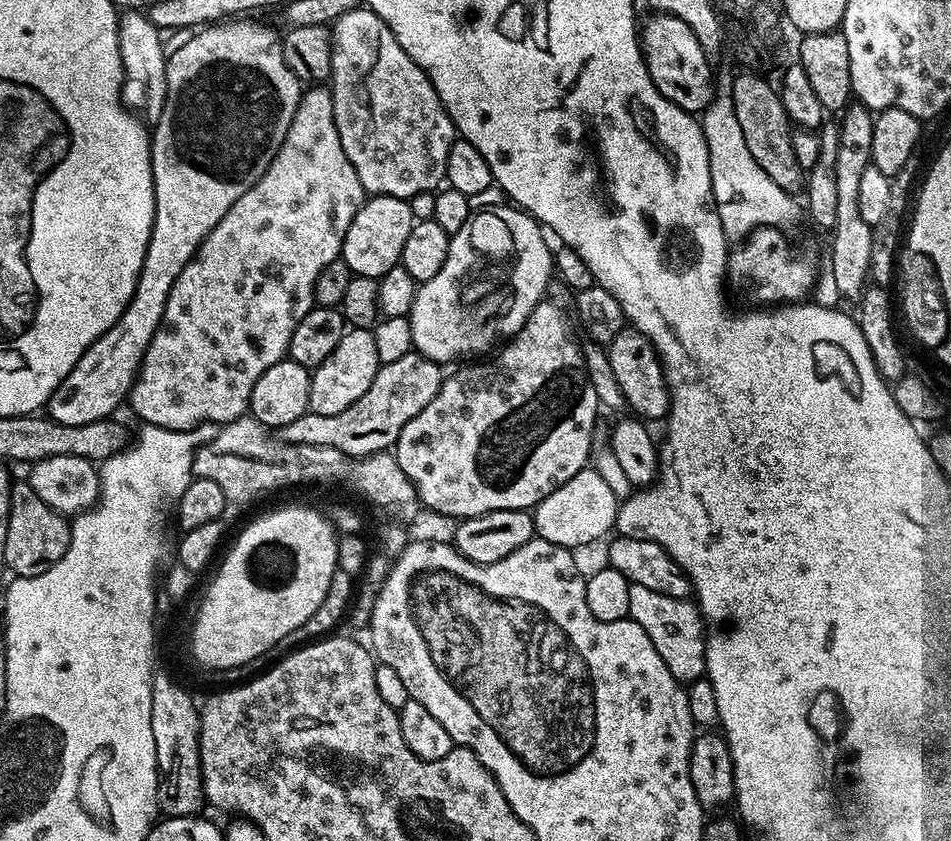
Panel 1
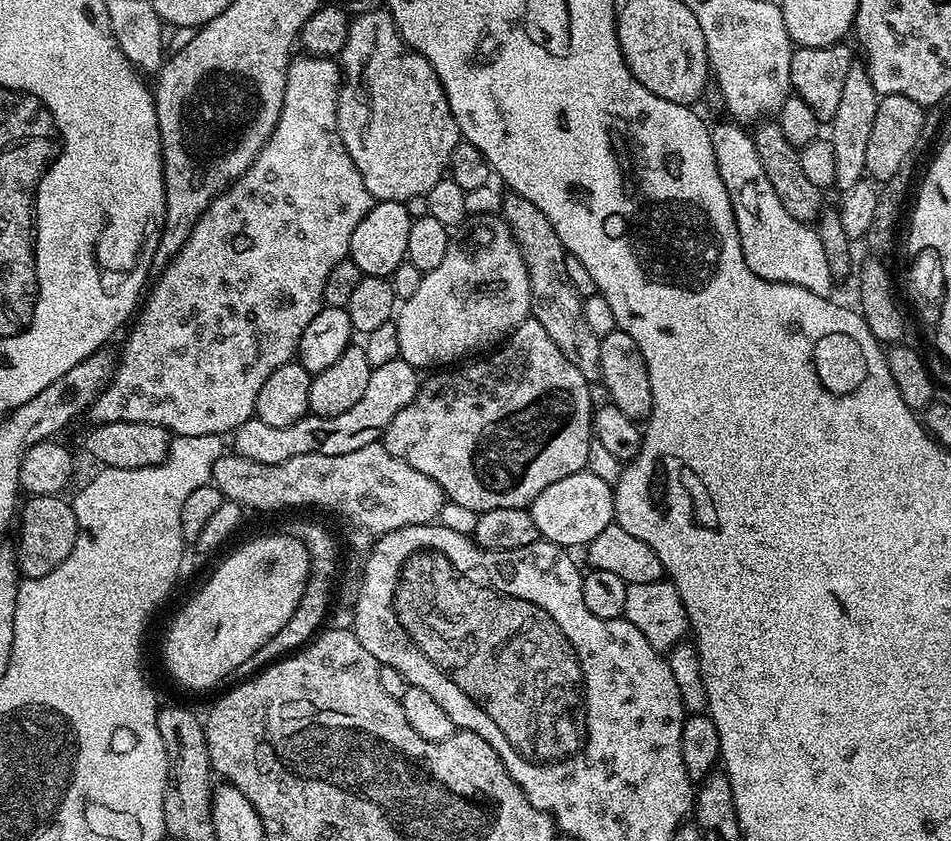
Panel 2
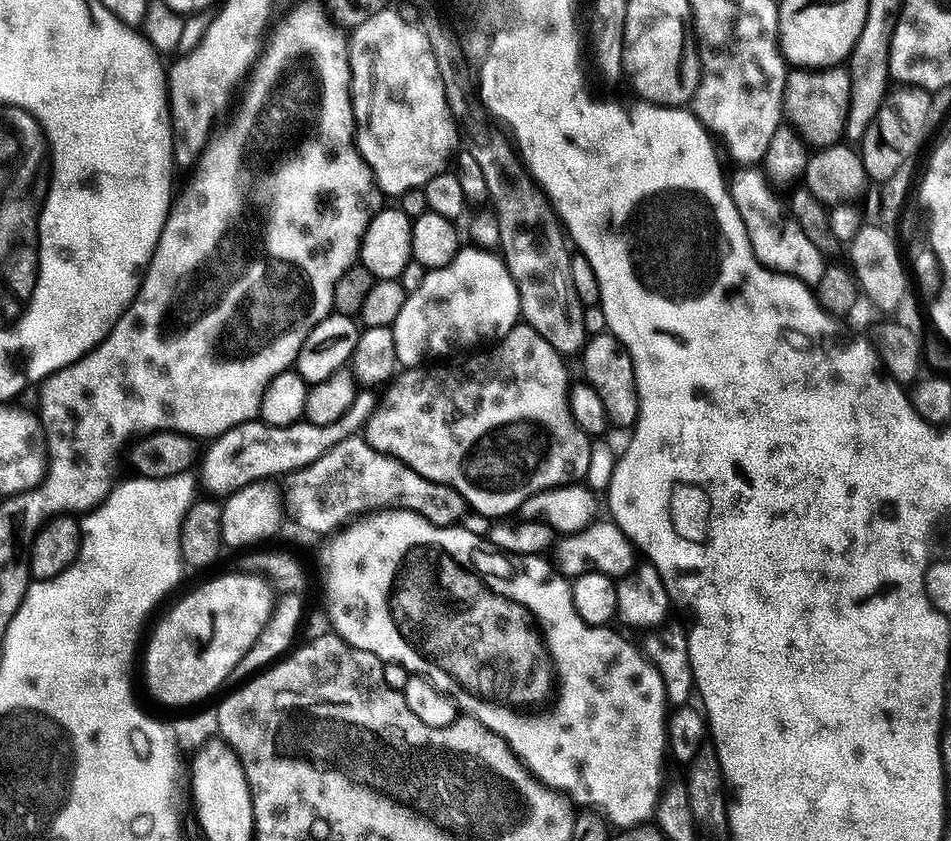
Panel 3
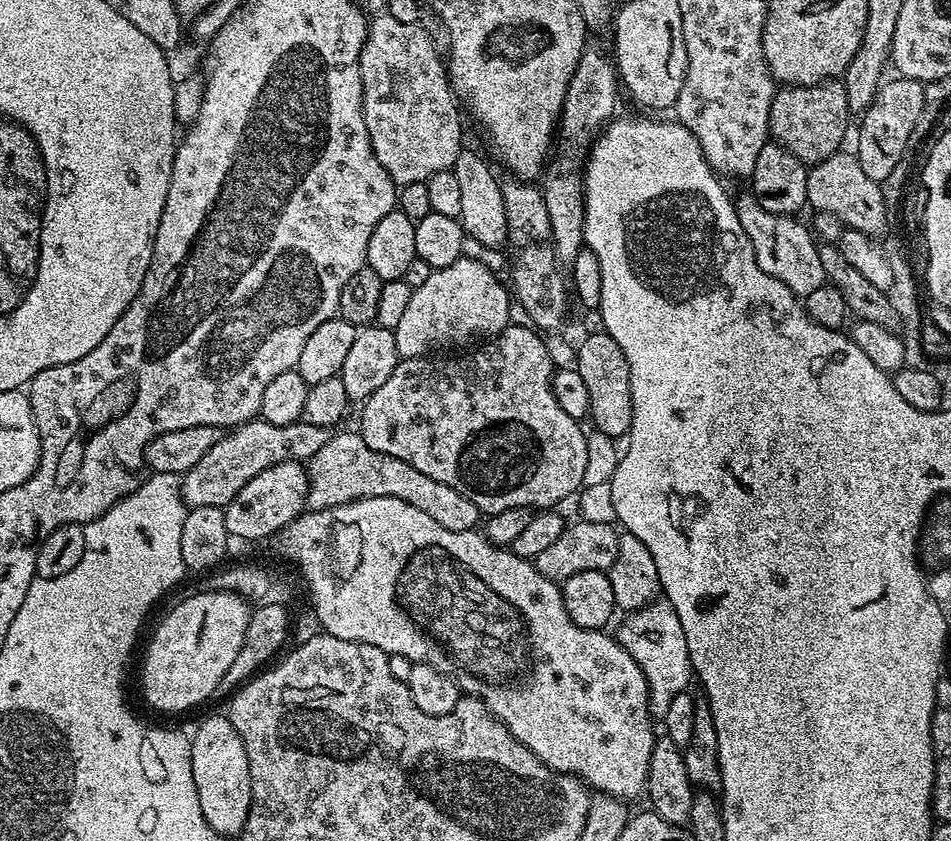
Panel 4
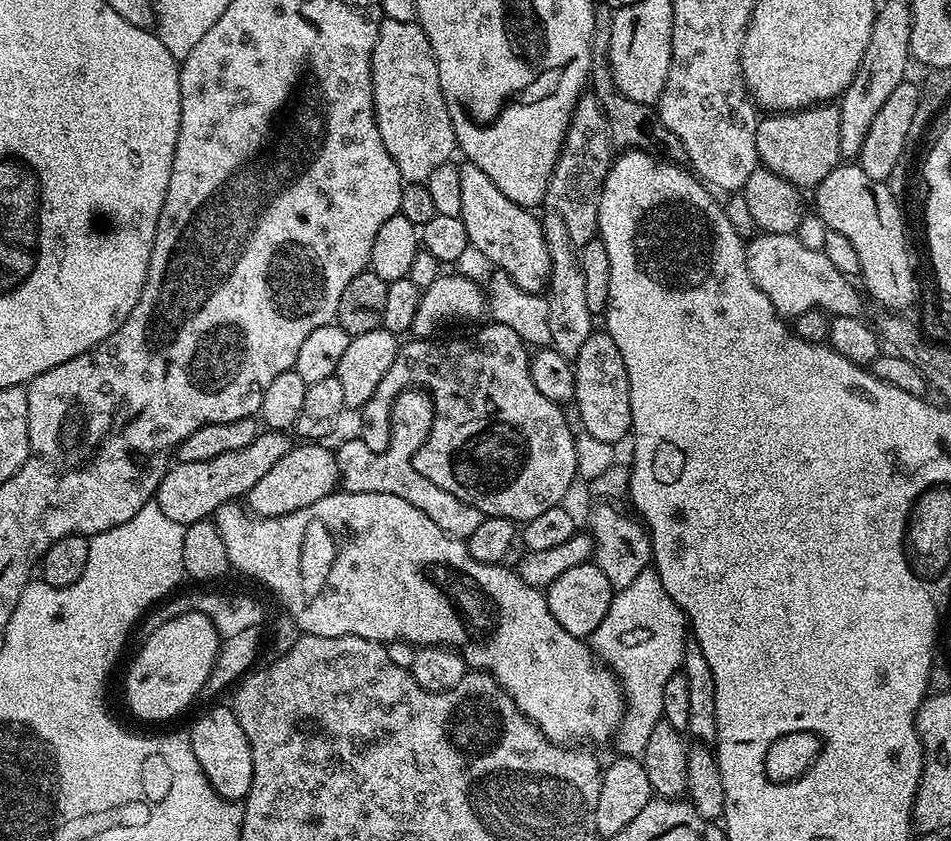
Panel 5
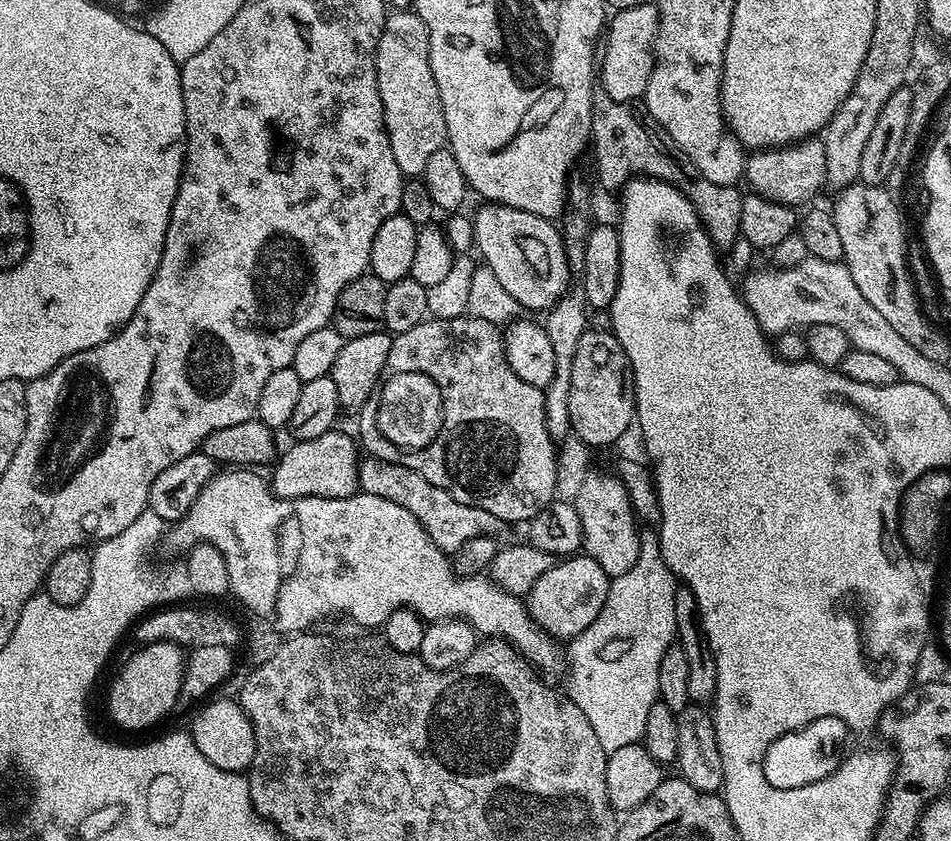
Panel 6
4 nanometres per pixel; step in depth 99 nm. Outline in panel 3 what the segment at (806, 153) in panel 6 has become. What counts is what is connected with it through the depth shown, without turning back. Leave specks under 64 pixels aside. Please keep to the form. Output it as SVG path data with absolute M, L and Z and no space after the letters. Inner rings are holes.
M844 66L789 71L784 83L784 120L813 149L837 143L844 136L850 78Z

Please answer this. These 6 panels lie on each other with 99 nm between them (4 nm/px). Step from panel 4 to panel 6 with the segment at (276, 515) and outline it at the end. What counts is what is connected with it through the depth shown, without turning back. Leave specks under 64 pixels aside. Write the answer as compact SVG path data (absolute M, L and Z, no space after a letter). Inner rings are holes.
M333 430L326 434L320 435L318 438L310 438L309 440L298 440L289 443L289 448L279 453L278 459L275 461L274 467L271 469L270 483L272 492L275 496L282 498L350 498L360 491L360 462L361 453L356 453L358 444L355 439L352 440L346 433L341 430Z

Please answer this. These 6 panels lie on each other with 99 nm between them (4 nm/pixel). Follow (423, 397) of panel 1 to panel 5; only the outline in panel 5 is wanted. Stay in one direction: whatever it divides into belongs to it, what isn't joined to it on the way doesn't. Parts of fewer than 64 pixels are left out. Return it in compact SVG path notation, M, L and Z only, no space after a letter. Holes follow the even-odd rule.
M264 430L254 438L254 442L250 442L250 446L242 446L242 450L230 450L230 454L218 454L218 458L210 458L210 462L173 463L158 486L154 503L160 507L162 514L166 514L166 518L185 526L215 517L223 504L230 504L247 497L254 482L259 482L269 472L270 466L274 466L278 458L285 456L294 447L293 441L288 441L288 438L290 438L288 432Z

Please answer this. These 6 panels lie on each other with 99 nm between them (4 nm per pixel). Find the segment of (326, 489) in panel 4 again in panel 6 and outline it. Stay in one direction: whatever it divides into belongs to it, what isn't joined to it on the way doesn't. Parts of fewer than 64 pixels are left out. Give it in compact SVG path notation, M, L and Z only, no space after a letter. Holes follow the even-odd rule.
M365 455L360 462L360 491L366 494L374 494L378 498L390 498L390 502L398 502L398 506L406 506L418 522L430 534L434 546L438 546L443 552L449 554L456 552L462 542L479 536L499 537L500 531L506 528L505 521L494 518L486 510L478 510L478 506L466 506L458 502L446 490L426 482L422 474L410 470L402 462L386 462L376 456Z

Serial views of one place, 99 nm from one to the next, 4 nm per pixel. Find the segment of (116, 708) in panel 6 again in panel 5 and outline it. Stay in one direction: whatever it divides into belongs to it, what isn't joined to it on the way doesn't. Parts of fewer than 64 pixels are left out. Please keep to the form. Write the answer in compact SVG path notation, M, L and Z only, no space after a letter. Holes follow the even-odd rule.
M190 612L174 618L143 638L144 645L137 650L136 657L124 676L124 700L128 703L129 710L140 720L168 720L171 716L186 711L195 702L196 696L198 700L203 693L206 678L210 678L210 670L220 653L222 637L206 612Z

